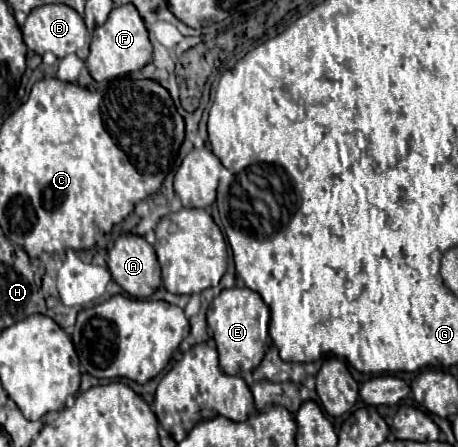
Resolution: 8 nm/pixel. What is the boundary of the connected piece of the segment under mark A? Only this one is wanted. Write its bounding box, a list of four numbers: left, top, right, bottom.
[106,235,164,299]

